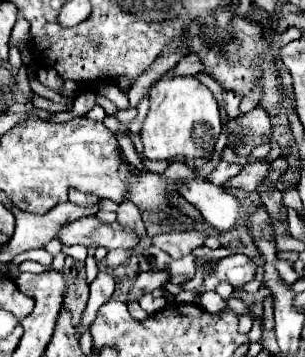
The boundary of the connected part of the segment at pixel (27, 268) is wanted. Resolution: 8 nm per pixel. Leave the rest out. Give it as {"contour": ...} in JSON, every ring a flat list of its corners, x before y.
{"contour":[[25,261,21,263,18,267,20,272,30,272,34,274,39,274,39,273,47,273,49,271,54,270,51,265,49,266,43,266,37,262,33,261]]}

